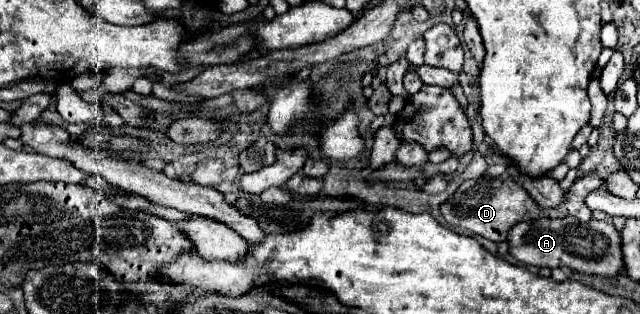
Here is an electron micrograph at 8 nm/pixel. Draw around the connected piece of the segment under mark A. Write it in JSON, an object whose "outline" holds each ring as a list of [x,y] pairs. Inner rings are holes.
{"outline":[[[572,216],[566,218],[538,218],[530,222],[516,224],[508,236],[510,252],[522,264],[532,266],[568,266],[572,270],[602,276],[602,278],[616,278],[624,274],[624,260],[622,260],[622,236],[610,222],[590,220],[582,226],[580,220]]]}

